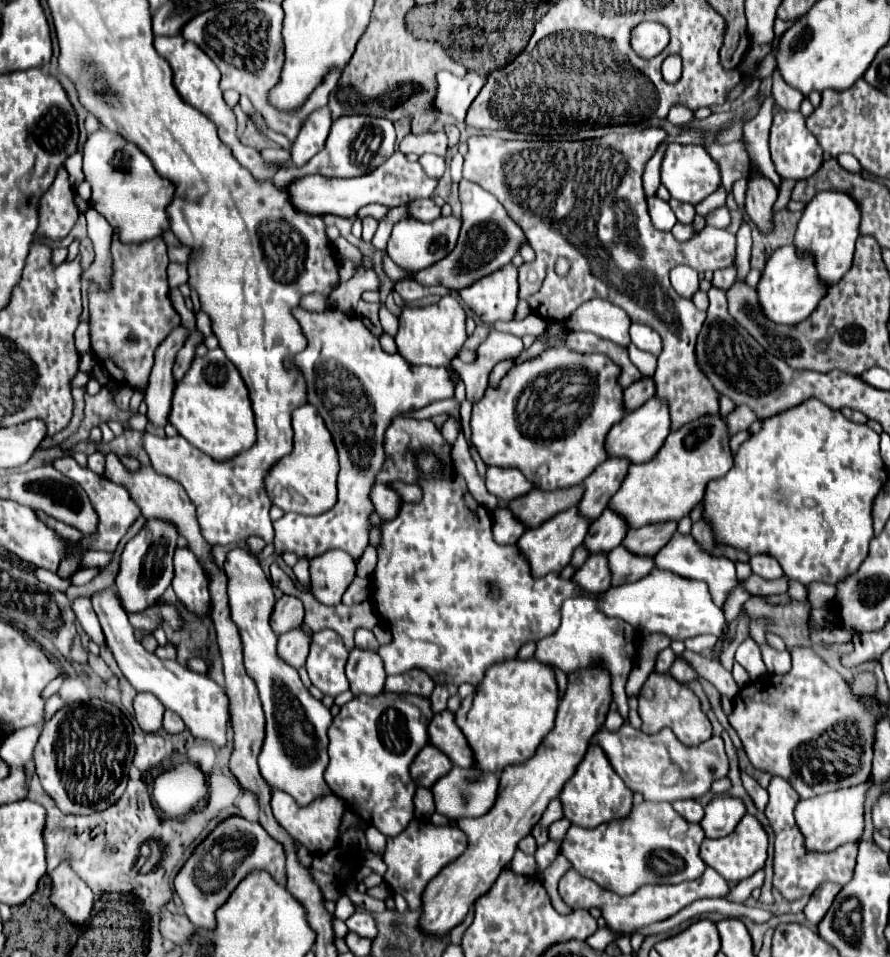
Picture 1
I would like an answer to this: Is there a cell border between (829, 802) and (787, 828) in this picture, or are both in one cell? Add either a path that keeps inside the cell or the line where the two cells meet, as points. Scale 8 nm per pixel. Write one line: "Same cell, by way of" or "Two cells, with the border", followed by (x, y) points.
Two cells, with the border (801, 798), (795, 810), (795, 818), (802, 835), (805, 837), (805, 844), (808, 849), (830, 852), (837, 849), (837, 846), (858, 841)

